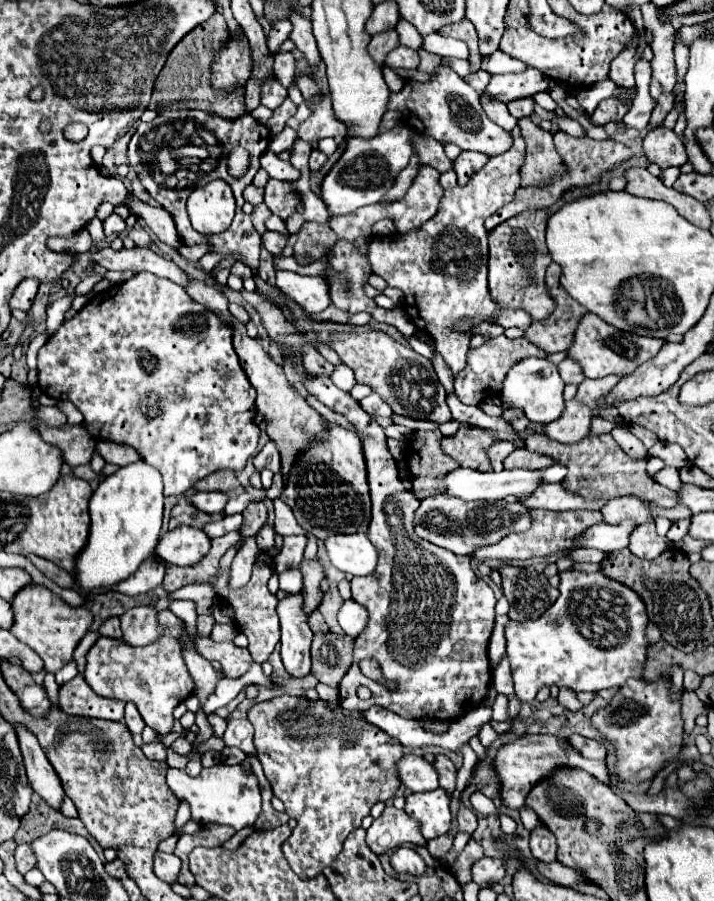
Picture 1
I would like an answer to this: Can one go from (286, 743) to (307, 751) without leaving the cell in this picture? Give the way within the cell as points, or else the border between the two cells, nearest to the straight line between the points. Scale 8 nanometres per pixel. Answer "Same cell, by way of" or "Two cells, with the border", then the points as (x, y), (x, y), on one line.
Same cell, by way of (294, 753)

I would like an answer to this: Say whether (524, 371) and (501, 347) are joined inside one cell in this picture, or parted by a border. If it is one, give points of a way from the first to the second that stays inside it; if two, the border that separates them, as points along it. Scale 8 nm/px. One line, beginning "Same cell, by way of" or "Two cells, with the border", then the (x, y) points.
Two cells, with the border (501, 396), (503, 380), (506, 378), (507, 372), (510, 372), (510, 369), (517, 362), (530, 357), (546, 358)

